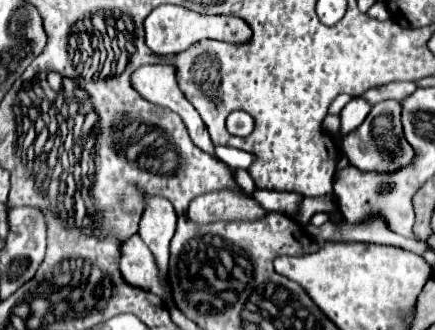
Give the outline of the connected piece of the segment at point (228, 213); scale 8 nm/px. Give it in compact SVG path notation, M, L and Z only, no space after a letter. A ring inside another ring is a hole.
M233 191L207 193L199 195L189 205L189 219L197 223L213 223L213 221L233 221L233 219L251 219L263 217L265 209L247 197L241 197Z

